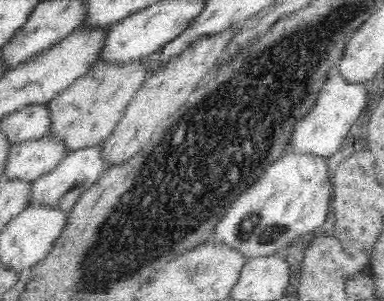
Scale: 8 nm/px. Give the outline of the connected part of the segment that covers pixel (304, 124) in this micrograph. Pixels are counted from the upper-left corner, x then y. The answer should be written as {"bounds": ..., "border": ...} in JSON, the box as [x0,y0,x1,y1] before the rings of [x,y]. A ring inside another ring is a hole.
{"bounds":[285,75,367,159],"border":[[[340,75],[331,77],[327,83],[323,83],[319,89],[319,95],[312,107],[304,113],[303,117],[296,118],[289,129],[285,153],[295,156],[312,156],[329,159],[338,151],[339,147],[349,143],[351,127],[360,117],[367,99],[365,99],[365,84],[353,84],[343,81]]]}

